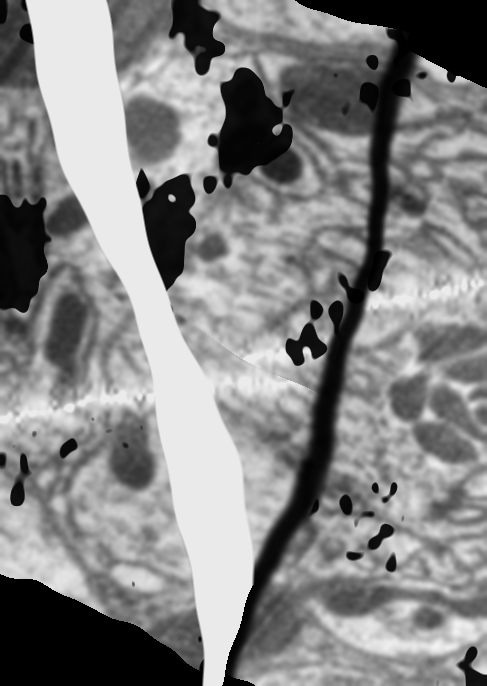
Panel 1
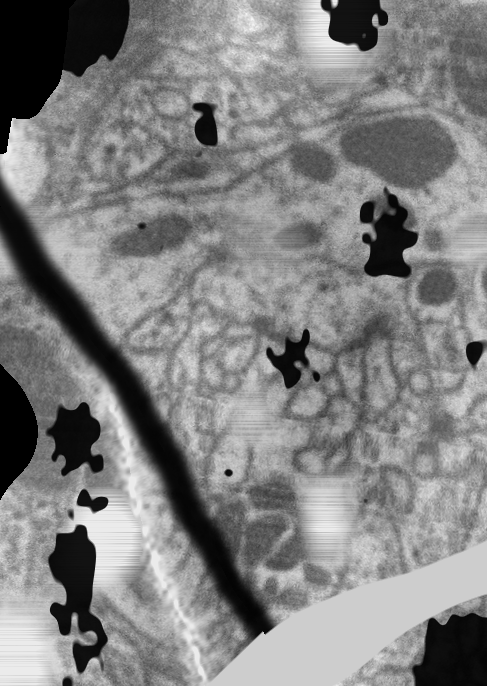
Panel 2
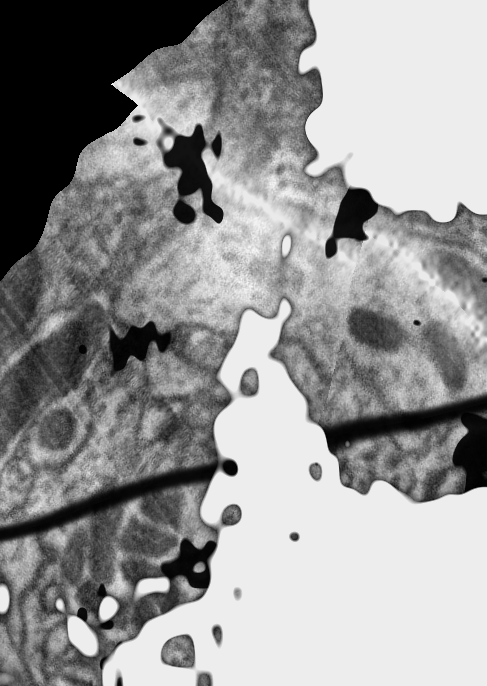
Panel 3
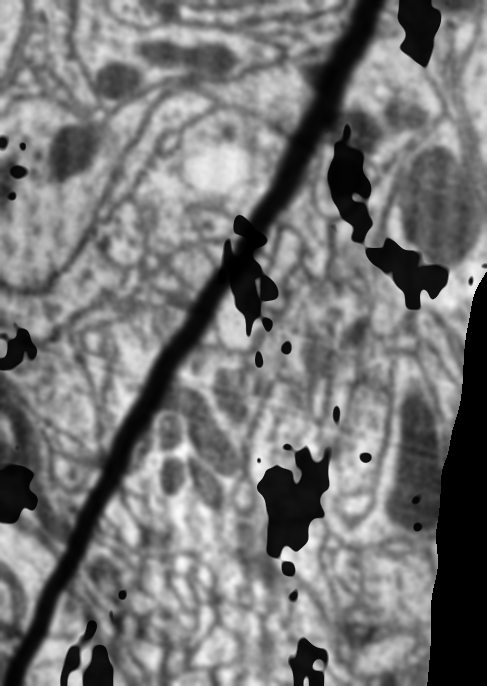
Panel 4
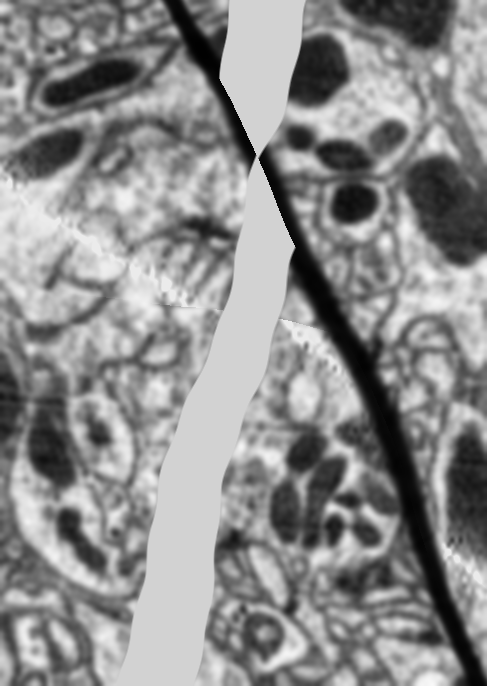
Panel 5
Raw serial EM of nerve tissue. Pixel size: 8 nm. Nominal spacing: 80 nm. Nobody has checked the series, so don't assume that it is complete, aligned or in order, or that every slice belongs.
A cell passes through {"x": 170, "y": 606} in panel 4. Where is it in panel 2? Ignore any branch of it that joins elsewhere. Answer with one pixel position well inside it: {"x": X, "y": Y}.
{"x": 266, "y": 555}

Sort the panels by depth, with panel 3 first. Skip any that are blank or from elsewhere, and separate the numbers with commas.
3, 2, 5, 1, 4

